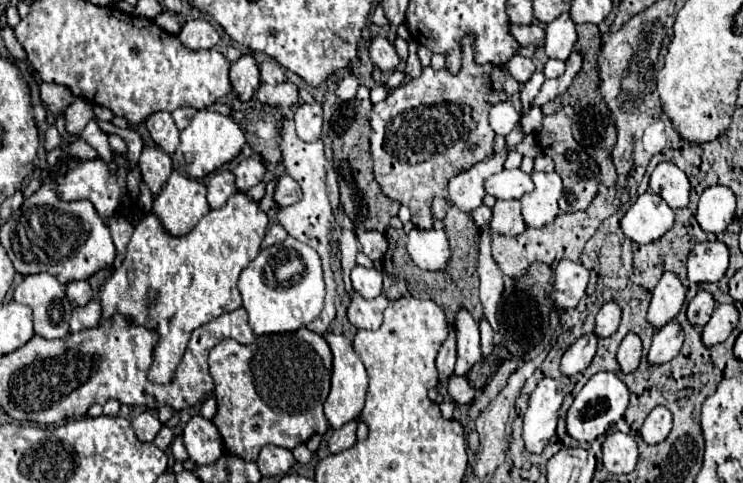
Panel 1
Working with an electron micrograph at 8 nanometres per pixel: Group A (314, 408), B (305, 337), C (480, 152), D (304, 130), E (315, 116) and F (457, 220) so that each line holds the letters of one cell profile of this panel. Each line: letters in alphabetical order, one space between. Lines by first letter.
A B
C
D E
F

